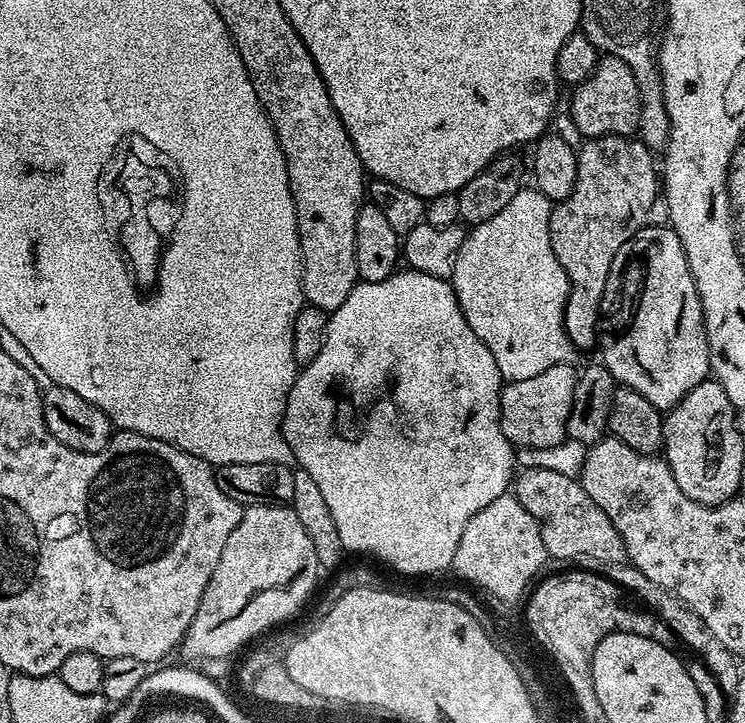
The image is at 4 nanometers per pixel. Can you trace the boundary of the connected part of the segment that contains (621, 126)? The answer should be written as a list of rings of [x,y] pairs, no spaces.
[[[601,55],[594,74],[586,82],[575,85],[572,96],[572,124],[581,132],[581,137],[632,136],[638,129],[640,95],[638,82],[622,58]]]

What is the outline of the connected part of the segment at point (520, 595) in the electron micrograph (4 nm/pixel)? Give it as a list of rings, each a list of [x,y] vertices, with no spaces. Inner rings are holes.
[[[505,494],[494,498],[490,506],[482,506],[482,510],[478,510],[478,514],[474,514],[470,522],[466,522],[466,530],[462,530],[458,550],[452,559],[451,571],[457,572],[462,579],[469,580],[473,589],[481,588],[484,594],[498,598],[506,605],[516,606],[520,599],[520,603],[525,599],[534,581],[545,571],[544,563],[549,563],[549,560],[546,542],[542,542],[542,530],[538,522],[522,506],[522,502],[518,502],[515,494]]]

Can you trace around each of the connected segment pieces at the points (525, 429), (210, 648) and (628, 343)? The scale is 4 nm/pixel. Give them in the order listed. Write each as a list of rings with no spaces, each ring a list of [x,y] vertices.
[[[571,363],[559,364],[558,366],[550,366],[550,370],[542,370],[542,374],[534,374],[534,378],[522,378],[521,380],[507,381],[500,389],[500,425],[502,426],[502,434],[506,434],[506,438],[517,449],[521,448],[545,448],[546,446],[558,446],[567,437],[567,419],[571,414],[572,403],[575,400],[575,388],[578,379],[577,369],[572,369]]]
[[[282,504],[245,507],[238,526],[234,526],[234,534],[230,534],[222,549],[222,558],[218,558],[218,567],[206,586],[206,594],[202,594],[202,602],[198,602],[198,614],[194,614],[194,622],[190,622],[190,630],[184,636],[182,653],[188,659],[185,661],[195,662],[207,657],[232,658],[243,644],[251,645],[269,630],[283,625],[280,624],[283,620],[290,619],[307,602],[308,595],[316,588],[316,575],[321,575],[321,572],[318,554],[314,554],[310,537],[306,535],[302,522],[298,522],[298,514],[294,514],[292,507]]]
[[[645,226],[636,233],[618,254],[614,254],[614,263],[610,265],[610,278],[606,278],[606,290],[602,294],[600,303],[600,326],[598,329],[598,352],[601,352],[602,363],[608,368],[617,385],[638,390],[642,398],[647,398],[653,406],[661,410],[667,410],[678,406],[694,386],[698,386],[703,380],[709,379],[710,376],[710,350],[708,349],[708,339],[706,338],[706,326],[704,325],[704,315],[702,314],[702,302],[698,298],[698,290],[694,286],[694,278],[690,274],[690,262],[686,262],[686,254],[682,250],[682,242],[678,234],[671,226],[664,228],[652,228]]]

